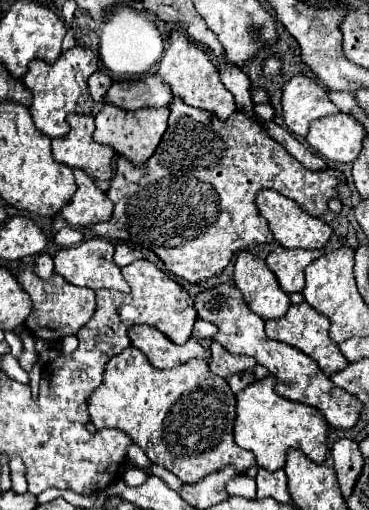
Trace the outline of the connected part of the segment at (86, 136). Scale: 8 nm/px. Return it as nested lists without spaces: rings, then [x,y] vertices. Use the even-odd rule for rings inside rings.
[[[72,113],[68,115],[68,123],[70,123],[70,131],[64,137],[52,139],[52,153],[54,159],[58,163],[66,163],[68,167],[80,167],[82,171],[86,171],[92,179],[98,181],[108,181],[114,173],[112,169],[112,159],[116,155],[116,151],[108,145],[100,145],[92,139],[94,133],[94,115],[80,115],[80,113]]]

